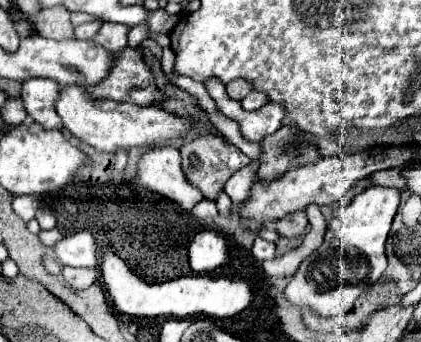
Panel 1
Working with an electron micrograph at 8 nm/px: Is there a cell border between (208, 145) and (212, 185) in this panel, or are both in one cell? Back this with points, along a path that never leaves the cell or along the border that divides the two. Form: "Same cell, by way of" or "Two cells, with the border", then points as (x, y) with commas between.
Same cell, by way of (208, 169), (210, 187)

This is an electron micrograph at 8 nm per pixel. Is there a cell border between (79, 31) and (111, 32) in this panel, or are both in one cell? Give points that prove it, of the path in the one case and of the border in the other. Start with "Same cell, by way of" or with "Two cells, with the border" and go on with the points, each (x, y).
Two cells, with the border (89, 41), (89, 39), (92, 39), (96, 35), (96, 32), (98, 32), (101, 23)

